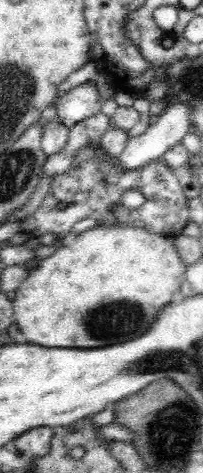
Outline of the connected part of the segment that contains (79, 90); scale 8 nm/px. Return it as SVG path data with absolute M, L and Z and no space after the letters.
M86 80L62 96L55 109L58 120L70 130L82 120L100 114L102 108L103 99L98 93L97 83Z

